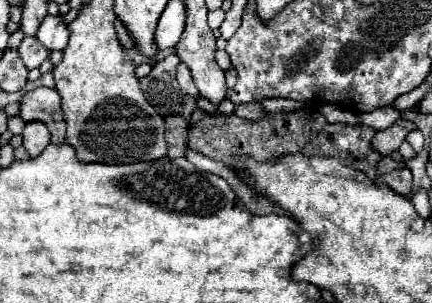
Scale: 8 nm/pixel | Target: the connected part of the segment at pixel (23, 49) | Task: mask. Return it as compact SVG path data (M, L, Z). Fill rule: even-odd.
M24 37L18 47L18 53L28 69L40 67L42 61L50 57L50 51L46 51L46 47L42 47L42 43L38 43L36 37Z

